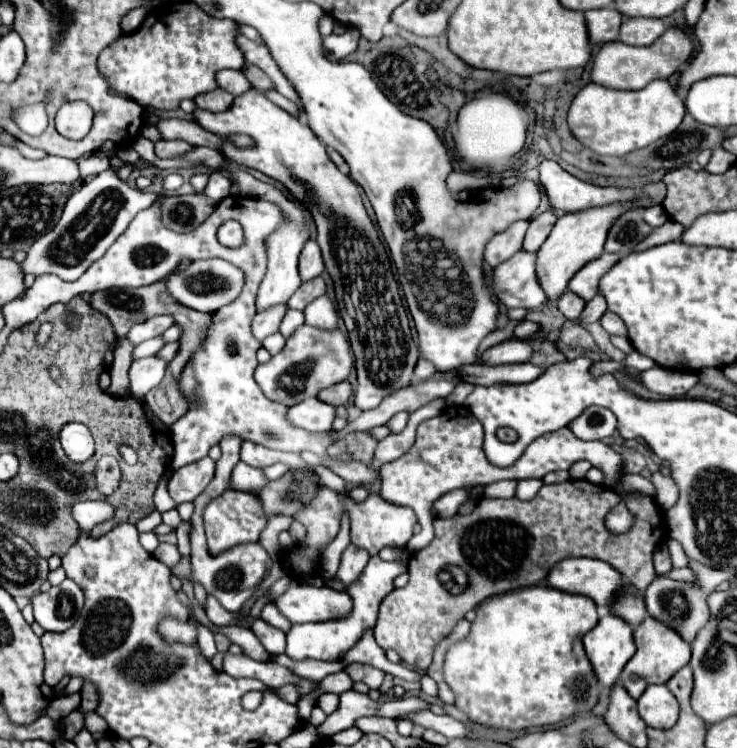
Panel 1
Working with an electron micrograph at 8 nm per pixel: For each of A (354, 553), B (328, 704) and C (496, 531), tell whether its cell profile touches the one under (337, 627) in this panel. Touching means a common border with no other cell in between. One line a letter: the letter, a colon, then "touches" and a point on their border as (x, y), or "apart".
A: touches (360, 574)
B: apart
C: touches (379, 605)

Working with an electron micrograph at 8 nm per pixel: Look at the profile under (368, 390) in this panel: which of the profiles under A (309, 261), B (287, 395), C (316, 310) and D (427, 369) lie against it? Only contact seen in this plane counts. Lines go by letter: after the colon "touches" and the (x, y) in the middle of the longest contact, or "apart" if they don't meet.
A: touches (320, 253)
B: touches (352, 351)
C: touches (336, 310)
D: touches (413, 369)

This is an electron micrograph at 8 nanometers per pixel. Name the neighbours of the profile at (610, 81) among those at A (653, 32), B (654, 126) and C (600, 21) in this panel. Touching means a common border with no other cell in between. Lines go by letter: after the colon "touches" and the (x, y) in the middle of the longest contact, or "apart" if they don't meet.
A: touches (643, 45)
B: touches (626, 89)
C: touches (607, 42)

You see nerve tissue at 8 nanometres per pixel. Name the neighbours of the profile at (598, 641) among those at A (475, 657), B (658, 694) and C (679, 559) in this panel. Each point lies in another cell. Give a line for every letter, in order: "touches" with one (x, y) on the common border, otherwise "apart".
A: touches (586, 654)
B: apart
C: apart

